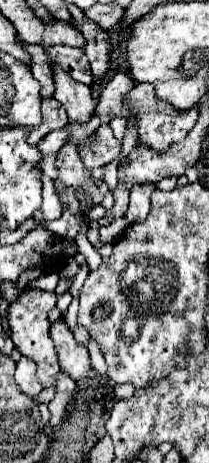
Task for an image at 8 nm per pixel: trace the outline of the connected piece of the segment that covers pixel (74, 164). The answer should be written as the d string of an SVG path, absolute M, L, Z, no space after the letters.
M67 143L61 153L59 153L59 161L57 161L57 167L59 167L59 177L55 181L55 187L57 187L57 193L61 193L65 187L73 187L75 191L79 187L83 187L95 203L99 203L103 199L103 195L107 193L107 185L101 183L101 185L95 185L95 181L91 179L91 173L87 173L87 169L83 167L83 161L81 157L77 155L75 151L75 145Z

